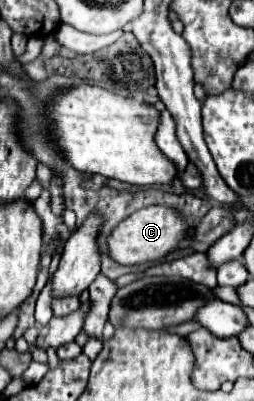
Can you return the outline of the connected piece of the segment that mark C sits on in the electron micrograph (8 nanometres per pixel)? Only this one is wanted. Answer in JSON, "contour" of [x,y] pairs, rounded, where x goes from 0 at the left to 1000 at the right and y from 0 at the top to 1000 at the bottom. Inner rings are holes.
{"contour":[[[571,516],[484,546],[421,591],[421,636],[476,661],[547,661],[571,651],[618,651],[673,631],[705,601],[736,591],[728,551],[665,516]]]}

